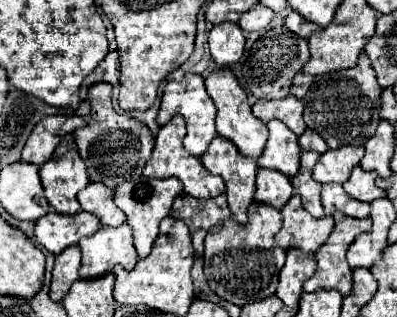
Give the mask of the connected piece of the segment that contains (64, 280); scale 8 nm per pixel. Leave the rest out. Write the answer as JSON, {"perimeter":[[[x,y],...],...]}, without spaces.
{"perimeter":[[[69,247],[57,255],[51,277],[51,289],[49,289],[49,297],[53,301],[63,301],[71,285],[79,279],[79,267],[81,267],[79,247]]]}

